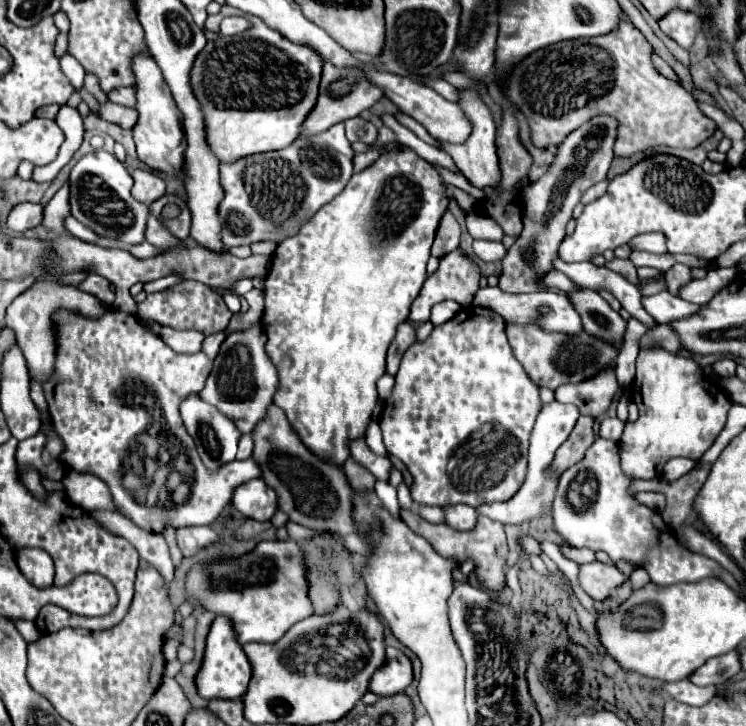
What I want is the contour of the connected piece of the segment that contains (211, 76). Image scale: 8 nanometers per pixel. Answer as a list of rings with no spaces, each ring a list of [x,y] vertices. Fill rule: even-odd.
[[[222,6],[220,14],[208,16],[204,28],[220,32],[224,16],[238,14],[250,22],[250,28],[236,36],[210,40],[196,56],[190,70],[190,86],[204,114],[206,142],[222,164],[240,158],[280,150],[300,136],[300,124],[316,104],[322,62],[306,46],[288,42],[282,34],[264,26],[260,18]]]

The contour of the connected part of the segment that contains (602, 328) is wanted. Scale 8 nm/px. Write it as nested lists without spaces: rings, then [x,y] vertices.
[[[582,288],[580,292],[570,292],[568,298],[580,310],[584,330],[610,346],[620,346],[624,340],[626,320],[610,308],[610,304],[594,290]]]

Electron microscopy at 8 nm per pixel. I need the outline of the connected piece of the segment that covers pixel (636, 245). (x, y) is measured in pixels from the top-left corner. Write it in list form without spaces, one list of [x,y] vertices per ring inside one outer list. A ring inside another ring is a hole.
[[[648,232],[632,238],[632,250],[644,250],[652,254],[666,254],[666,236],[662,232]]]

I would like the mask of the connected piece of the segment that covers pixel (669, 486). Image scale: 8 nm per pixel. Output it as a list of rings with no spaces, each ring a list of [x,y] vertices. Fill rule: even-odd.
[[[710,466],[694,468],[692,472],[688,472],[686,476],[678,478],[674,482],[666,482],[664,478],[636,480],[632,484],[632,490],[634,492],[640,492],[640,490],[662,492],[666,496],[666,502],[668,502],[668,506],[662,512],[662,518],[672,530],[678,530],[688,518],[694,516],[692,502],[694,502],[698,490],[702,488],[702,484],[708,476],[708,470],[710,470]]]

